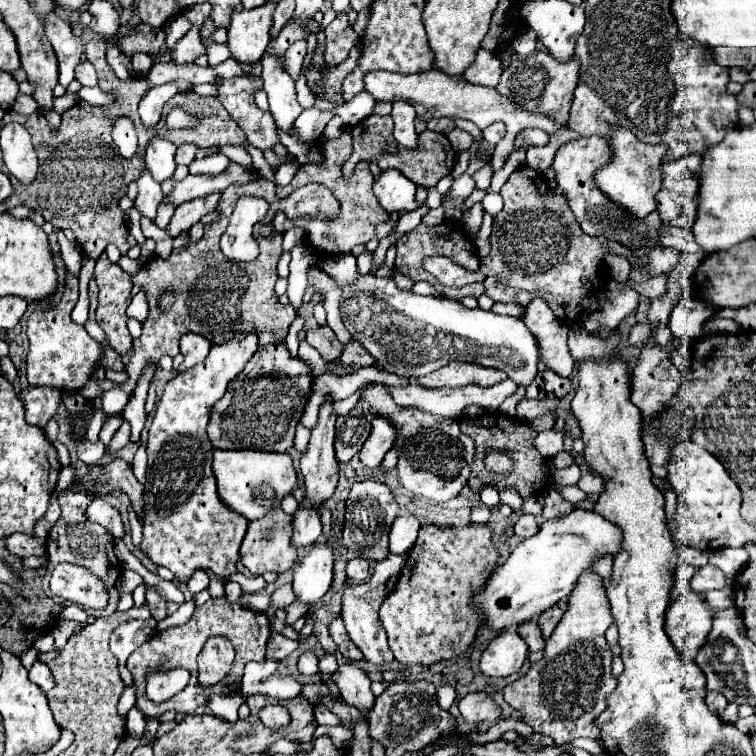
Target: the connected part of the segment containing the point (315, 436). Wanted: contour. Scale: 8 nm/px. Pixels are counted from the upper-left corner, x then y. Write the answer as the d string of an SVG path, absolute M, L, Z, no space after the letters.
M324 403L322 409L320 409L320 415L318 415L318 425L312 429L308 449L300 459L300 471L302 471L304 487L306 487L304 497L298 503L300 507L318 511L318 507L334 495L334 489L336 489L336 483L338 483L338 461L334 457L334 423L336 423L336 415L334 415L334 409L332 409L332 403Z

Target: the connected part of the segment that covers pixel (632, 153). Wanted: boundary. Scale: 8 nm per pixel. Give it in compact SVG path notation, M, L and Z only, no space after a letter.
M620 127L618 131L612 133L610 139L610 149L612 149L612 161L602 167L596 173L596 183L598 187L618 205L622 205L624 209L628 209L634 217L644 219L648 213L656 211L656 193L660 191L662 185L662 157L668 151L666 145L646 145L640 143L634 133L626 131L624 127Z

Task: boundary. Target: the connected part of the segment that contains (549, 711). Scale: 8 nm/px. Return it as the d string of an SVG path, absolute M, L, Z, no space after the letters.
M586 571L586 575L578 579L574 591L568 597L568 611L554 629L552 637L546 641L544 657L536 661L524 677L504 687L504 701L522 713L524 723L528 723L534 731L552 737L556 745L566 745L578 737L600 737L600 729L594 725L594 717L606 709L606 699L616 689L616 679L612 677L612 651L604 639L604 633L610 625L612 615L602 579L598 579L594 571Z

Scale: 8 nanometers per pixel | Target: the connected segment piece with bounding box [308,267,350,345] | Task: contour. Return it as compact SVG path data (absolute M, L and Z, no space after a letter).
M318 267L308 269L308 287L316 295L322 297L322 305L324 305L324 309L328 313L328 327L346 345L348 339L350 339L350 333L344 329L342 319L340 319L340 297L342 297L340 287L326 273L322 273Z

